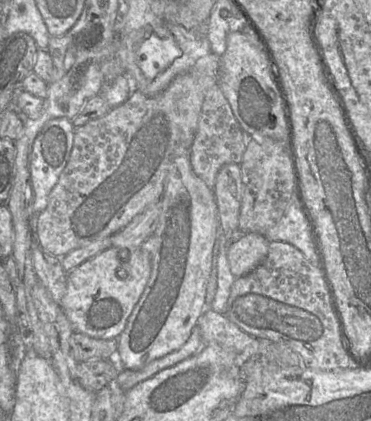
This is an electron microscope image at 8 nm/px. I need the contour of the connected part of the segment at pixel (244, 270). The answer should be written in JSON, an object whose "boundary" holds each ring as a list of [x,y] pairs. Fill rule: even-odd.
{"boundary":[[[246,233],[229,244],[227,259],[235,278],[252,272],[266,258],[270,241],[258,233]]]}

